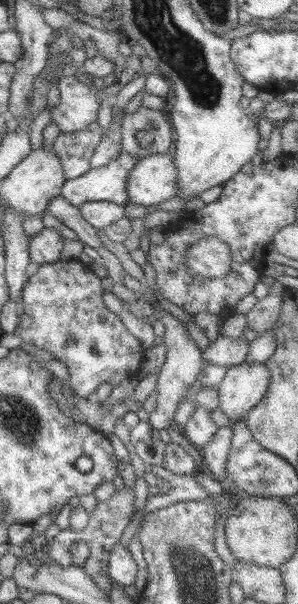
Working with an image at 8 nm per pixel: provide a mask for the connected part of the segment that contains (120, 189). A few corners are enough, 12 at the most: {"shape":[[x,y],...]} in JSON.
{"shape":[[120,152],[106,165],[66,180],[59,197],[123,206],[137,161]]}

